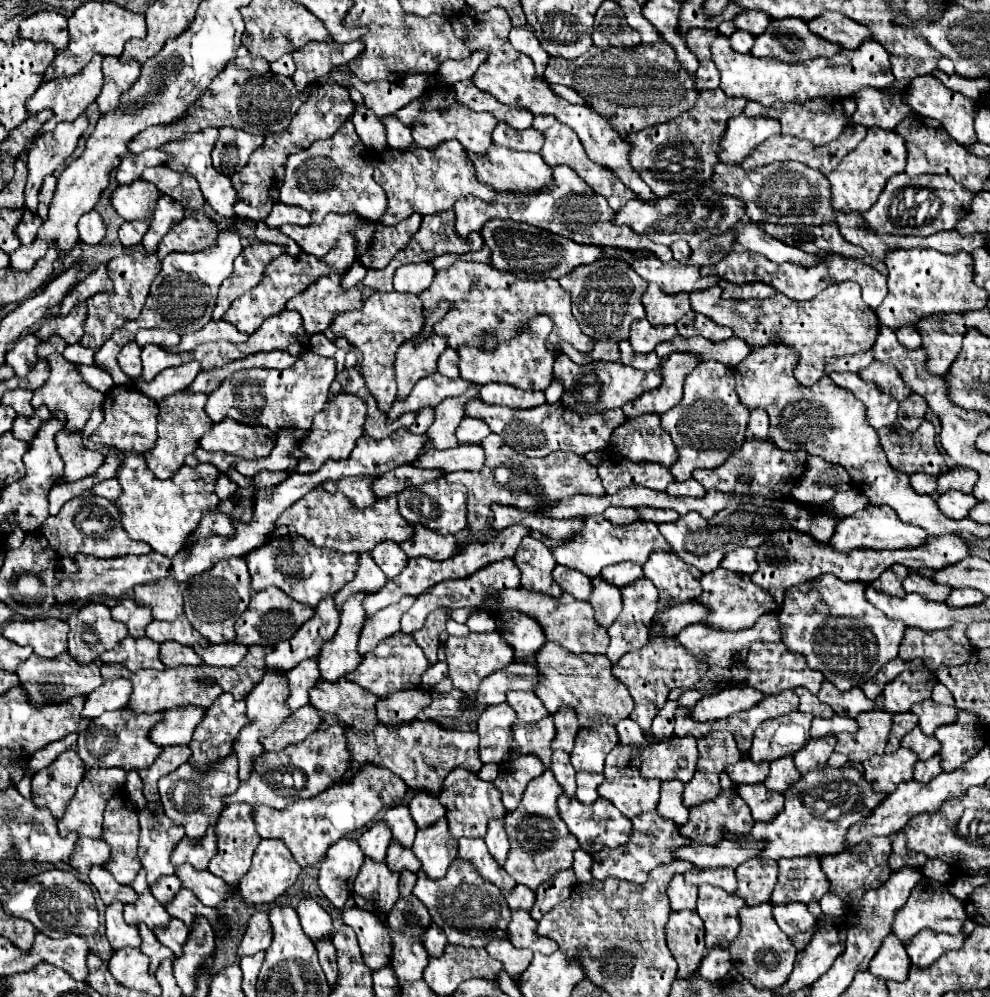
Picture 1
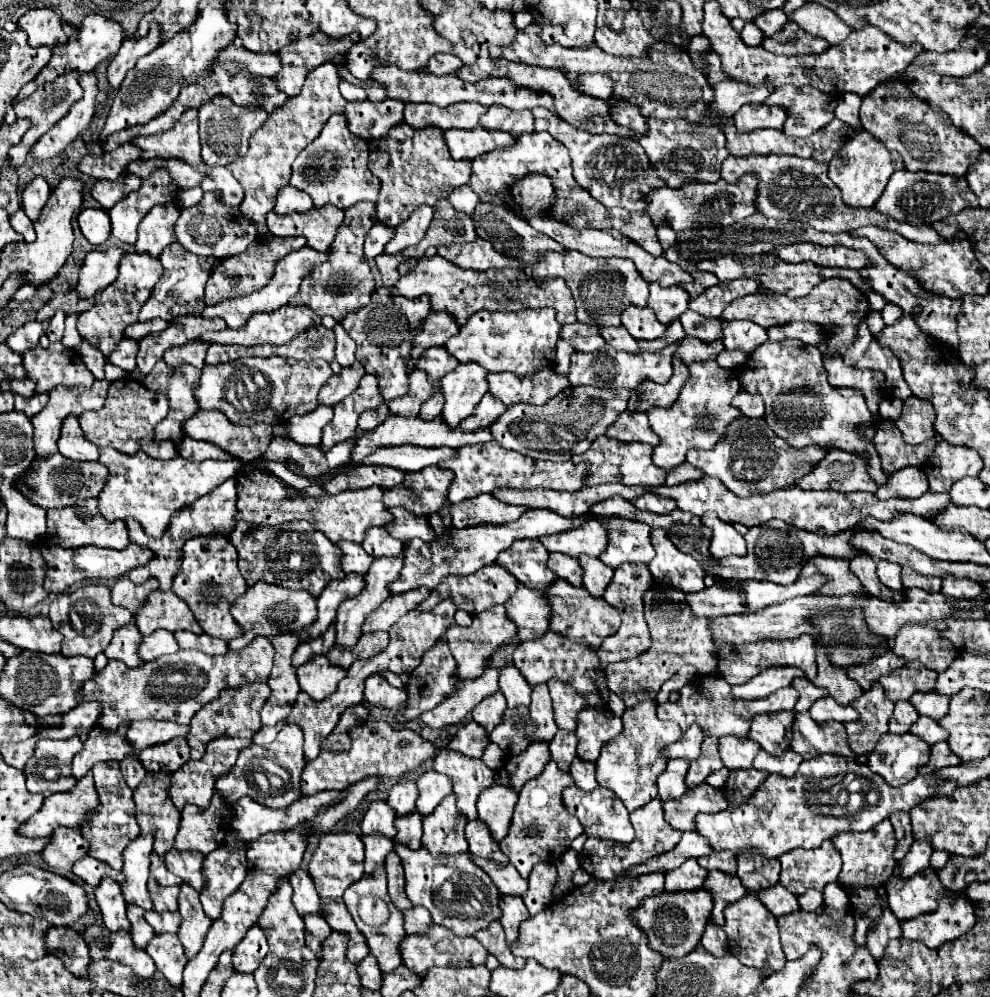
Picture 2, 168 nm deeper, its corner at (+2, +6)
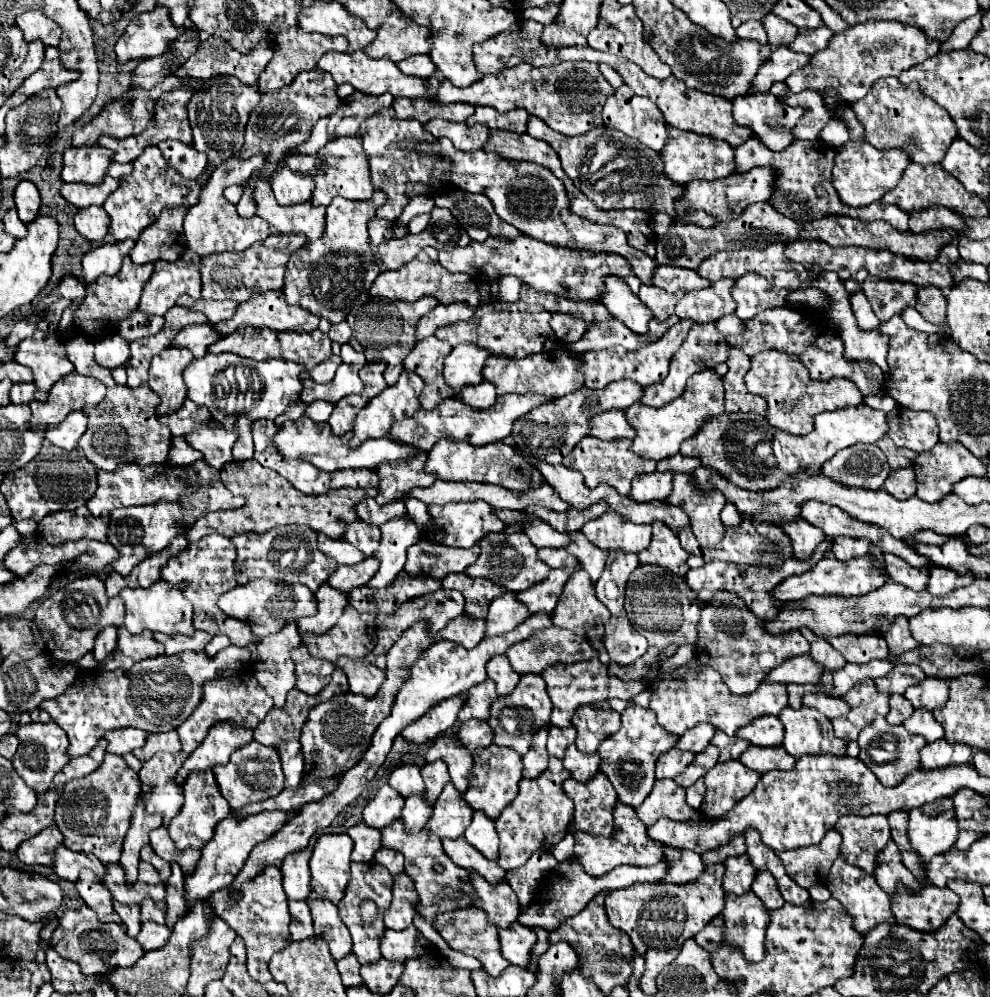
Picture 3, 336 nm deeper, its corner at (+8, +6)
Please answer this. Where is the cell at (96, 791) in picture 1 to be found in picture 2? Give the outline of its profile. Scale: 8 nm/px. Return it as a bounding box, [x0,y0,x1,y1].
[22,774,98,838]

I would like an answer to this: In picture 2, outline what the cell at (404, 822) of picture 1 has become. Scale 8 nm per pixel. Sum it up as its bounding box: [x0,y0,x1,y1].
[388,780,418,818]

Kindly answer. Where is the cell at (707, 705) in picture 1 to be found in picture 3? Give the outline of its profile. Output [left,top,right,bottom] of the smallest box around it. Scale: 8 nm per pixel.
[766,654,824,684]

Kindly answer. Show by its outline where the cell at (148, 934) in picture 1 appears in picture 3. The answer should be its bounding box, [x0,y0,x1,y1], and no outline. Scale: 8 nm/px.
[114,902,140,936]

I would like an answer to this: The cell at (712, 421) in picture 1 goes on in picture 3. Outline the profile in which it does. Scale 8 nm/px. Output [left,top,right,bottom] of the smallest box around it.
[624,370,724,462]

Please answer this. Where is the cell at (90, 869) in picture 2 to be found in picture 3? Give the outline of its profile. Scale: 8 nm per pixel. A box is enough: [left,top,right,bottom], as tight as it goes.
[52,846,104,882]

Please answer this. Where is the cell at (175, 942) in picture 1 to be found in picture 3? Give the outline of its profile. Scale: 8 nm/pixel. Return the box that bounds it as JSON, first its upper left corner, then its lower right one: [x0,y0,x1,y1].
[142,898,166,924]

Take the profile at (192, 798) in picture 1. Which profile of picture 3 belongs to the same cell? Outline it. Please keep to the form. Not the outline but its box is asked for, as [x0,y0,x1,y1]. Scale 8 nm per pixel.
[176,722,252,784]

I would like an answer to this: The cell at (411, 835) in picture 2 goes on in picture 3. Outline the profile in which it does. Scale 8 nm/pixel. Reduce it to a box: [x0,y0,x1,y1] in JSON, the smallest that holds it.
[402,794,432,830]

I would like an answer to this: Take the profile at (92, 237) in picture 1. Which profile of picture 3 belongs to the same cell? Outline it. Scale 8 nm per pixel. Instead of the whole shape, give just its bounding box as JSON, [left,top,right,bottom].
[74,206,110,242]

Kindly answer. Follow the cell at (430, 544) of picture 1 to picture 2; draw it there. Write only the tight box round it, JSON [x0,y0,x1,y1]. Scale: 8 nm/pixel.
[386,508,436,544]

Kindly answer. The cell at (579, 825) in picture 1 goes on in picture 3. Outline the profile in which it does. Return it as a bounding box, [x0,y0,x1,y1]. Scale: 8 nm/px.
[564,772,616,834]

